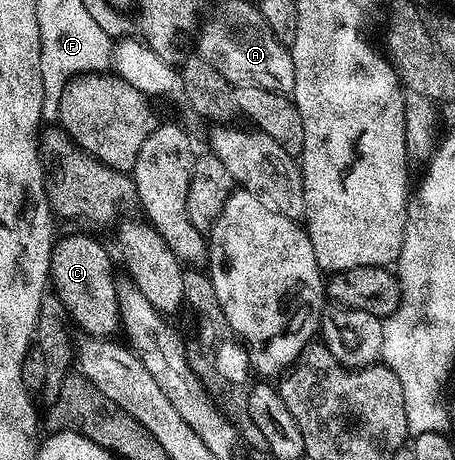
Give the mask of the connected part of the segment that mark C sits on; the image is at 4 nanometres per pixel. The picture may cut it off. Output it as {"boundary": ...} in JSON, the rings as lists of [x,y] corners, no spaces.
{"boundary":[[[75,233],[72,237],[60,236],[51,248],[49,285],[59,302],[65,307],[68,318],[75,321],[90,337],[110,338],[120,328],[117,279],[111,271],[111,257],[99,241]]]}

